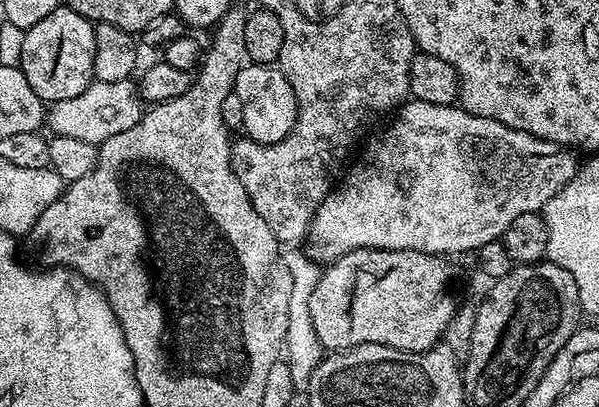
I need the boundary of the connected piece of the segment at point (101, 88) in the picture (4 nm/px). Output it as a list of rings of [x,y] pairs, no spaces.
[[[95,80],[77,98],[65,98],[54,101],[46,109],[45,124],[57,136],[77,138],[96,146],[104,144],[113,134],[121,134],[121,130],[129,130],[129,126],[137,126],[145,111],[136,85],[131,80],[121,82],[101,82]]]

